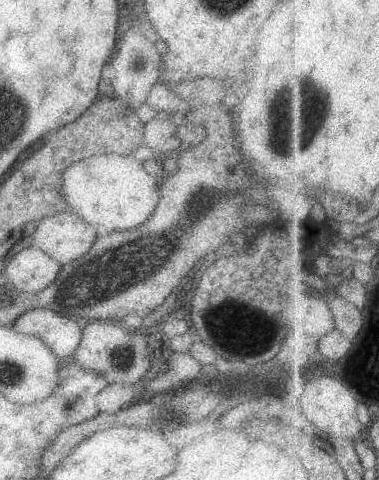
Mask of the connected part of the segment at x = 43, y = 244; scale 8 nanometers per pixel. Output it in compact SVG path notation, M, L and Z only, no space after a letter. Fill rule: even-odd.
M56 213L38 220L31 234L31 247L36 247L54 257L60 265L78 259L90 249L96 235L94 227L80 221L72 213Z

